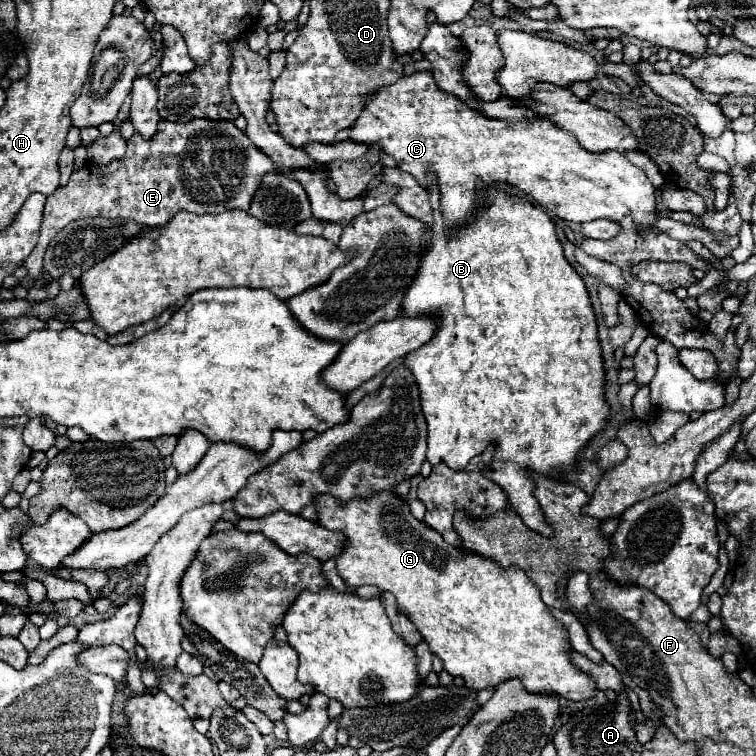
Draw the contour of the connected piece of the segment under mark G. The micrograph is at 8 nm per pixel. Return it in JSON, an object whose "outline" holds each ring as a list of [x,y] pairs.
{"outline":[[[381,492],[371,500],[351,500],[345,506],[335,504],[331,496],[319,496],[315,506],[319,512],[319,524],[347,536],[345,548],[335,560],[339,576],[353,588],[373,584],[391,592],[397,598],[399,610],[413,620],[431,652],[443,660],[445,670],[451,676],[461,676],[467,688],[479,692],[517,678],[531,694],[553,694],[575,702],[595,696],[595,680],[579,670],[569,658],[573,646],[567,628],[543,604],[539,588],[535,588],[523,570],[501,568],[493,560],[477,554],[465,556],[463,550],[447,544],[439,532],[413,518],[409,508],[403,506],[393,492]]]}

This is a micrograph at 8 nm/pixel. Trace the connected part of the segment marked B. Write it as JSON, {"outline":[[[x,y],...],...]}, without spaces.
{"outline":[[[499,192],[495,204],[489,204],[489,208],[477,210],[473,224],[455,230],[455,234],[451,238],[447,238],[443,228],[433,226],[433,244],[421,256],[421,268],[417,272],[417,278],[413,280],[409,292],[403,298],[403,314],[405,316],[433,314],[439,318],[437,334],[427,344],[423,344],[421,348],[417,348],[415,352],[411,352],[405,358],[405,366],[413,372],[415,380],[419,384],[419,390],[421,390],[421,408],[423,408],[423,416],[425,416],[427,428],[429,428],[429,432],[427,432],[427,446],[429,446],[427,460],[433,466],[439,462],[445,462],[451,470],[457,472],[457,470],[463,470],[473,456],[483,454],[489,444],[495,444],[493,462],[491,462],[489,471],[482,468],[483,473],[489,477],[491,482],[501,486],[501,490],[507,494],[511,508],[521,516],[521,520],[525,522],[527,528],[531,528],[533,532],[539,532],[541,536],[553,536],[553,528],[547,524],[543,510],[541,510],[537,498],[533,496],[535,482],[529,476],[529,472],[553,476],[553,472],[561,474],[561,472],[575,470],[577,468],[577,454],[589,444],[589,440],[593,436],[597,436],[607,426],[611,406],[605,400],[605,366],[603,366],[603,356],[601,356],[595,312],[593,312],[583,278],[575,272],[575,268],[563,256],[563,248],[555,236],[555,224],[549,218],[549,214],[545,210],[533,206],[525,198],[511,198],[511,196]]]}

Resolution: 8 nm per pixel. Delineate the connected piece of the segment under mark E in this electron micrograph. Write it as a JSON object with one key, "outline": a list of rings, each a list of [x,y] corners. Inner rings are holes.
{"outline":[[[161,120],[151,140],[135,134],[127,142],[127,156],[123,160],[107,166],[85,164],[71,174],[67,186],[47,196],[39,244],[23,266],[31,278],[47,278],[43,272],[45,248],[73,220],[103,216],[133,220],[153,228],[167,224],[179,210],[193,214],[217,214],[233,208],[247,210],[267,172],[277,172],[273,162],[231,120],[191,120],[187,124]]]}

